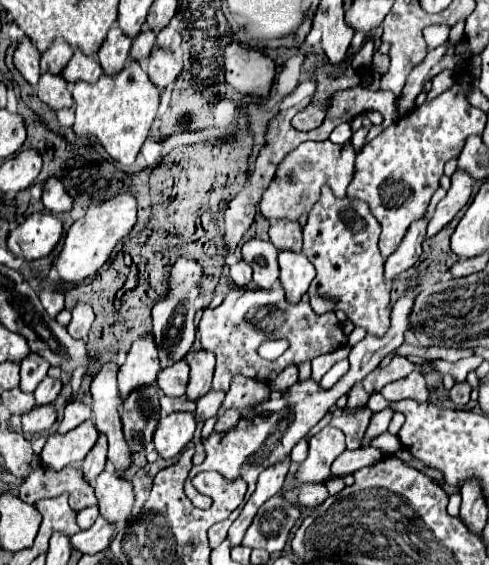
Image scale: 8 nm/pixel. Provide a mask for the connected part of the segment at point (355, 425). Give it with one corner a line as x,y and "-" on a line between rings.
361,408
355,414
341,416
341,418
333,418
333,424
339,426
345,432
345,436
347,436
347,448
349,450
361,448
361,440
365,436
365,430
369,426
371,416
373,416
373,412
369,408

